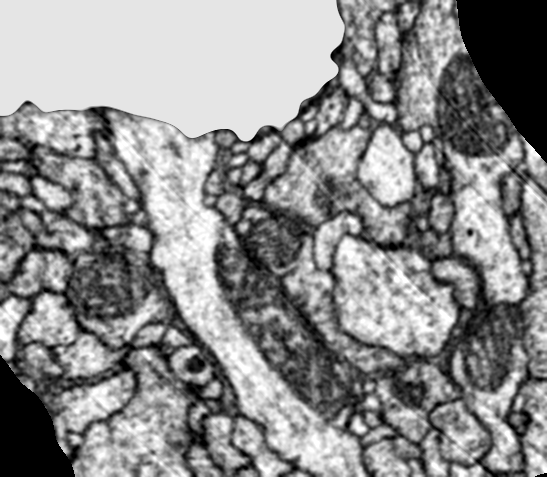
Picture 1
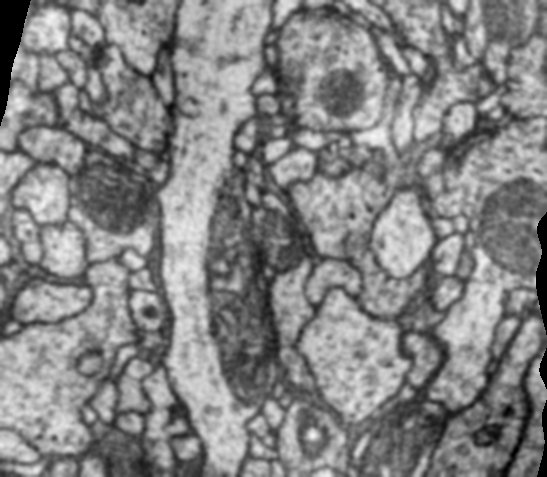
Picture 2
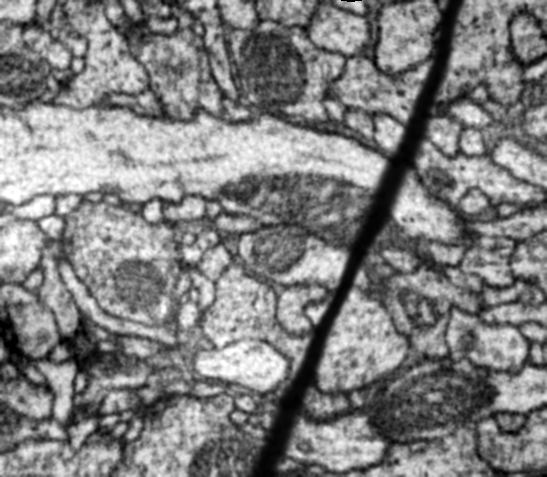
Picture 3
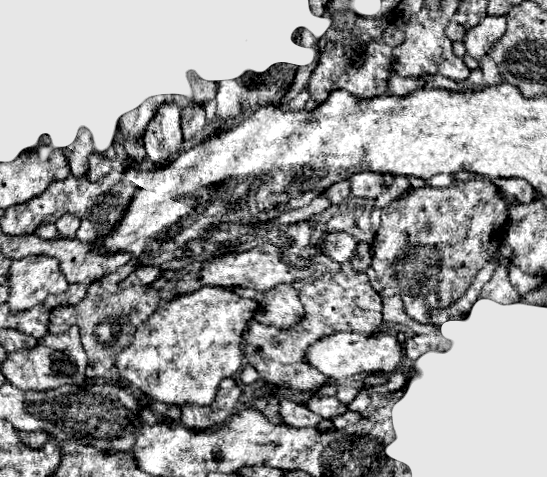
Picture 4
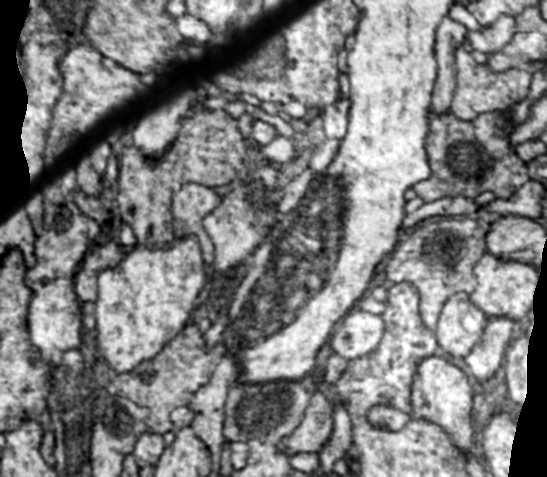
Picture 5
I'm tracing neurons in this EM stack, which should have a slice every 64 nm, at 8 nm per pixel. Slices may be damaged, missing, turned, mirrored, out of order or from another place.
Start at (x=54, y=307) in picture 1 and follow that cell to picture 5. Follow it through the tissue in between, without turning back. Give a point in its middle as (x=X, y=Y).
(x=500, y=286)

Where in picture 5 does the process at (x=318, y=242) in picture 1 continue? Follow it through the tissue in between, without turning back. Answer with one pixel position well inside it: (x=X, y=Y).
(x=189, y=205)

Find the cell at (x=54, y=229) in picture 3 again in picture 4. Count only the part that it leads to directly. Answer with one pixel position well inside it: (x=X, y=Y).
(x=516, y=212)

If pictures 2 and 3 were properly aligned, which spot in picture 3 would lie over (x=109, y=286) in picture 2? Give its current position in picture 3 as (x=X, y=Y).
(x=372, y=89)

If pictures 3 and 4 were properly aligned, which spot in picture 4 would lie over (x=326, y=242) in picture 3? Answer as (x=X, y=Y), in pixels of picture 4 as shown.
(x=248, y=248)

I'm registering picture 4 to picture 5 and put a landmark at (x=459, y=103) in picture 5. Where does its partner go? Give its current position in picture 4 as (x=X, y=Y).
(x=409, y=62)

